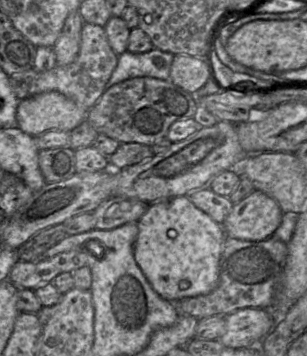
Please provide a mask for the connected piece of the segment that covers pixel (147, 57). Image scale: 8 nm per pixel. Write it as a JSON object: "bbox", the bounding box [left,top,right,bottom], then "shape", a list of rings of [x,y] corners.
{"bbox":[106,48,174,89],"shape":[[[153,48],[144,53],[125,51],[118,56],[117,65],[106,84],[106,89],[127,79],[152,77],[168,81],[174,54]]]}

